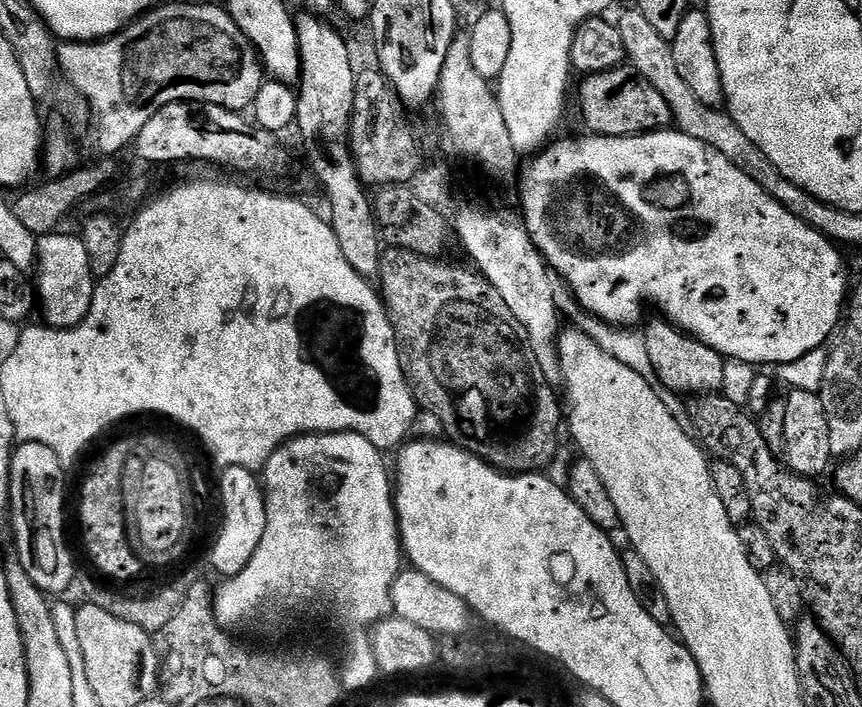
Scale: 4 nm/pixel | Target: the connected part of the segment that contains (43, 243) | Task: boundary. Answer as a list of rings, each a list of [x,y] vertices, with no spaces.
[[[79,235],[41,236],[36,249],[34,288],[38,293],[40,308],[44,311],[43,323],[49,328],[73,328],[86,318],[90,310],[92,296],[96,293],[97,281],[90,270],[90,260],[86,258],[86,246]]]

